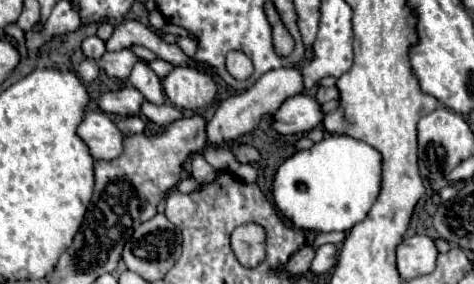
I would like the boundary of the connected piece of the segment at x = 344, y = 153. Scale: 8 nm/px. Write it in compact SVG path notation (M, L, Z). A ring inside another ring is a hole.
M327 135L323 141L295 153L279 167L273 181L275 205L297 229L347 233L367 217L375 197L379 197L381 173L381 157L375 147L347 135Z

